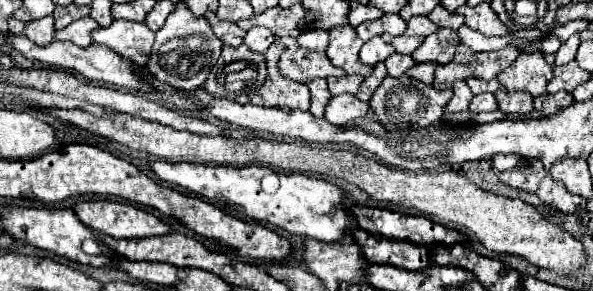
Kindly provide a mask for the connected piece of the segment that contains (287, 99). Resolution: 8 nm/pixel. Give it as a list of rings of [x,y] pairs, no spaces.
[[[271,45],[265,53],[267,57],[267,79],[265,85],[255,93],[251,99],[253,105],[263,105],[263,107],[283,107],[283,109],[301,109],[309,111],[309,89],[303,83],[285,79],[279,69],[277,69],[277,57],[281,49],[277,45]]]

